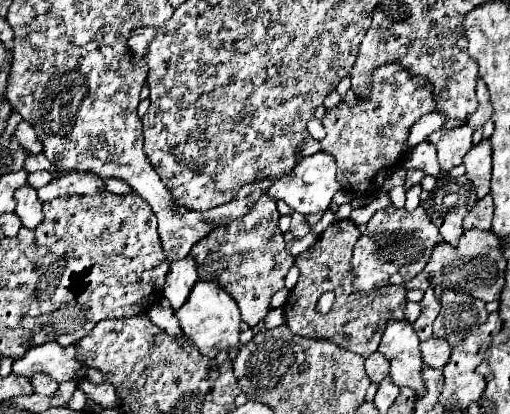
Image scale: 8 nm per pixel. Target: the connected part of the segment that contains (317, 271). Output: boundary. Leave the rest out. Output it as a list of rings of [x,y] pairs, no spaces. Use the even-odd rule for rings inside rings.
[[[336,220],[324,230],[324,234],[318,236],[312,248],[296,256],[300,278],[284,304],[284,316],[292,334],[298,334],[302,338],[330,340],[344,350],[350,350],[354,354],[360,354],[362,358],[368,358],[378,350],[378,344],[388,320],[404,318],[406,290],[404,286],[392,284],[388,288],[380,288],[376,292],[362,294],[362,296],[352,292],[354,274],[350,268],[350,260],[352,260],[354,244],[360,236],[362,234],[352,220]],[[328,290],[336,294],[336,300],[328,314],[318,314],[316,312],[318,298]]]

